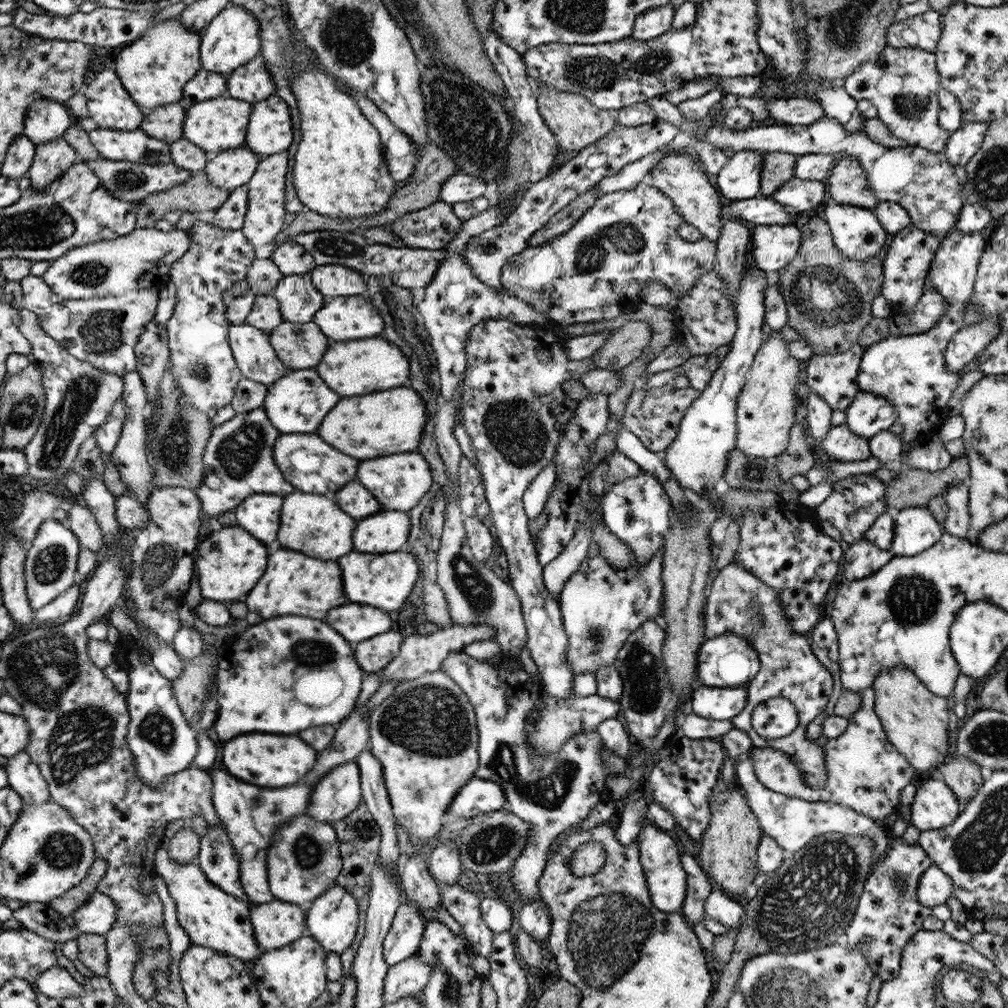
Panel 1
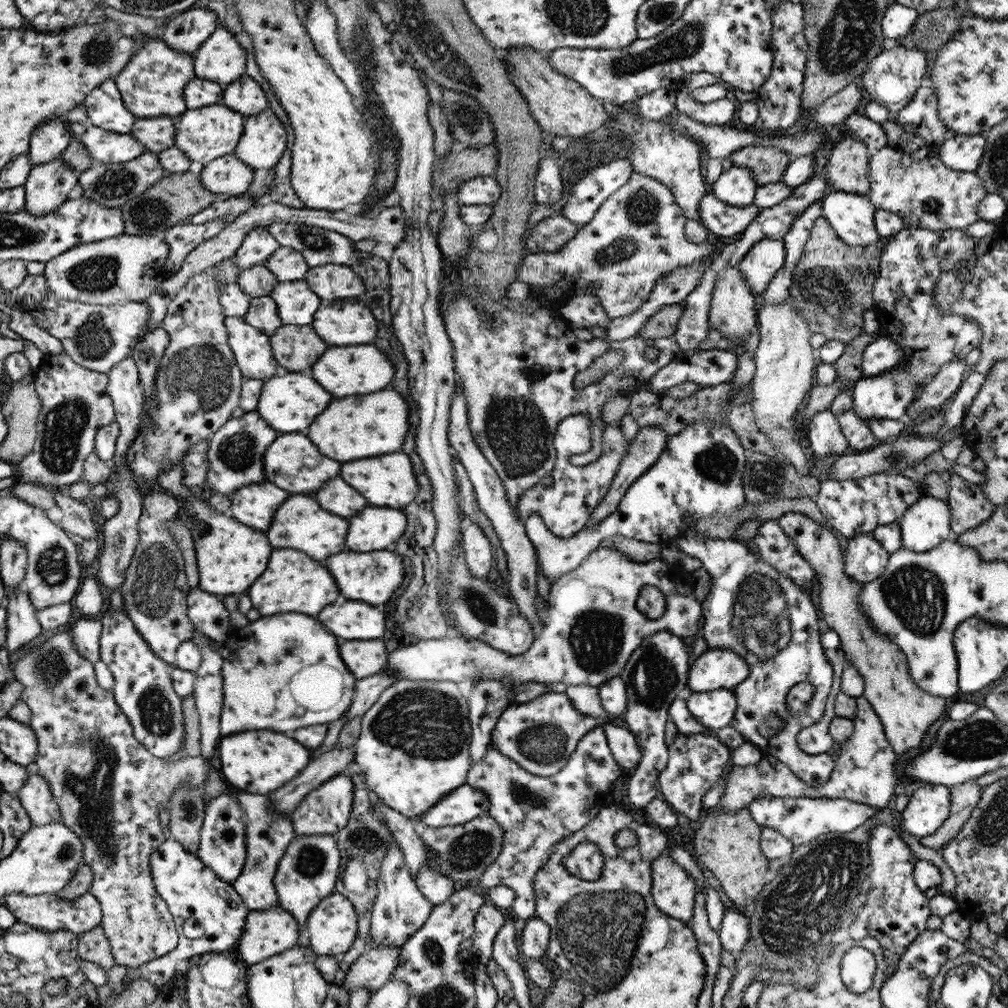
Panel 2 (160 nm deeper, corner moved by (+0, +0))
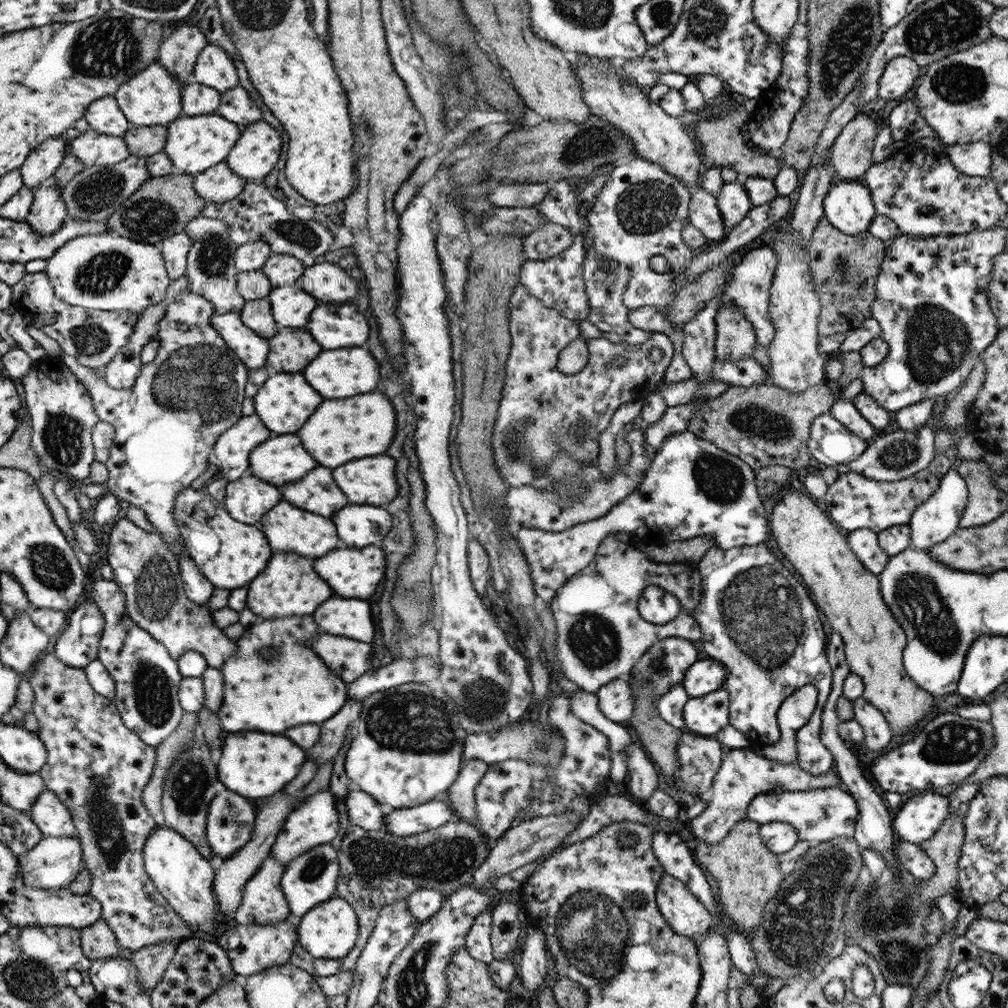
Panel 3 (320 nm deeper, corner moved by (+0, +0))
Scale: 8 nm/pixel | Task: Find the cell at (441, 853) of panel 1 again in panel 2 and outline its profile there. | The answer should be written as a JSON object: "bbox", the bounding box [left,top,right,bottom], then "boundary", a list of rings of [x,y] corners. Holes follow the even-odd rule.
{"bbox":[414,865,460,905],"boundary":[[[424,865],[424,869],[414,877],[414,883],[425,899],[434,905],[448,900],[460,886],[448,876],[438,872],[438,869],[427,865]]]}

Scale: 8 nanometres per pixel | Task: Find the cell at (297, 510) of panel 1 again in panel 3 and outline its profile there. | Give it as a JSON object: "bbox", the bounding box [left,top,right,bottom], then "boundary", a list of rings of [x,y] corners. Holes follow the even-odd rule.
{"bbox":[260,500,338,558],"boundary":[[[285,500],[273,508],[274,510],[270,510],[270,514],[266,514],[266,518],[262,518],[260,524],[262,524],[262,530],[266,530],[266,538],[270,538],[270,546],[274,546],[276,550],[296,552],[296,554],[310,556],[310,558],[320,558],[336,548],[336,544],[338,544],[336,526],[328,520],[328,517],[310,514],[306,510],[300,510],[300,507],[292,506],[292,502]]]}

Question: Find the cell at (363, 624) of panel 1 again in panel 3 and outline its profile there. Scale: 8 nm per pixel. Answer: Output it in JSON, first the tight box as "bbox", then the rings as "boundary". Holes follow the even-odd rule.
{"bbox":[311,598,376,642],"boundary":[[[330,598],[318,614],[311,615],[322,633],[370,642],[376,634],[370,604],[356,598]]]}

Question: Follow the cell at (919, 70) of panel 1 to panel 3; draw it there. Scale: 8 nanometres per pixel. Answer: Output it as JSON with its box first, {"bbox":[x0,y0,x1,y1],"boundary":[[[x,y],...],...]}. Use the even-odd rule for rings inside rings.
{"bbox":[877,56,923,100],"boundary":[[[898,56],[890,59],[879,78],[877,96],[886,100],[904,96],[916,86],[922,73],[923,68],[911,58]]]}

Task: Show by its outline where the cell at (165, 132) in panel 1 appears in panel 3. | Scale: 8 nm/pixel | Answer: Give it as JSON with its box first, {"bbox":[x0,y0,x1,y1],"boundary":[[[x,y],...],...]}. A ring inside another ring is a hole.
{"bbox":[122,125,167,157],"boundary":[[[132,125],[122,137],[128,143],[132,156],[149,157],[163,150],[166,144],[167,133],[167,126]]]}

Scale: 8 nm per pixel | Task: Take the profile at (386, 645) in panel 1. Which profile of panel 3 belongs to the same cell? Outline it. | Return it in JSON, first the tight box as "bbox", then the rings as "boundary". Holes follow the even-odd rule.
{"bbox":[312,633,370,683],"boundary":[[[318,633],[312,647],[330,670],[337,671],[346,683],[364,676],[370,666],[370,644],[328,633]]]}

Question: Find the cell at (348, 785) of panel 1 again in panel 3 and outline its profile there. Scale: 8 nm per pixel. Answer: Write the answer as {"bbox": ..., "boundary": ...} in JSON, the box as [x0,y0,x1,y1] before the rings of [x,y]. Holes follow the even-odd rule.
{"bbox":[272,789,340,867],"boundary":[[[329,789],[317,792],[309,796],[306,802],[286,818],[286,824],[272,846],[272,857],[277,856],[277,860],[281,860],[286,867],[291,861],[294,861],[294,858],[298,859],[298,856],[309,853],[314,847],[332,842],[338,835],[338,829],[340,829],[340,821],[338,821],[338,812],[336,812],[336,804],[334,804],[334,795]]]}

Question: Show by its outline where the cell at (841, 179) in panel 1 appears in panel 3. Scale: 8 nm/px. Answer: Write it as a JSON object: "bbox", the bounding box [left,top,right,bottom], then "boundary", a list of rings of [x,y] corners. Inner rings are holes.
{"bbox":[831,112,878,181],"boundary":[[[860,112],[838,134],[831,146],[836,181],[862,181],[865,172],[873,165],[872,148],[878,126],[869,115]]]}

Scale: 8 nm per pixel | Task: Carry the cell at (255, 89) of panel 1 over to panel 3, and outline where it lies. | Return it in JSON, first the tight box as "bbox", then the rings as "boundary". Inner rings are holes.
{"bbox":[216,85,262,129],"boundary":[[[238,85],[221,95],[221,106],[216,113],[224,115],[230,122],[244,129],[262,120],[259,105],[253,98],[250,98],[249,91],[245,87]]]}

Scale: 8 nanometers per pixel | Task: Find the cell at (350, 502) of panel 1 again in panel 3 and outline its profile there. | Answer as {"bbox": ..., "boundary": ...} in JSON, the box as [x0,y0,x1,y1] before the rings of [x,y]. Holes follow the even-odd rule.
{"bbox":[282,466,348,517],"boundary":[[[318,466],[310,478],[294,482],[294,486],[282,486],[282,494],[286,502],[294,502],[294,506],[302,506],[302,510],[323,517],[332,517],[348,505],[346,496],[332,480],[332,470],[324,466]]]}

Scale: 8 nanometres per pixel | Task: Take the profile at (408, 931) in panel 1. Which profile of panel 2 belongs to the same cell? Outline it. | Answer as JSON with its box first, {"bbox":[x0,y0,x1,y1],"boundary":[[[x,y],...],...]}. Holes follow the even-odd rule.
{"bbox":[336,945,402,992],"boundary":[[[388,945],[388,947],[372,946],[336,982],[345,988],[351,988],[348,990],[349,992],[359,988],[367,988],[367,990],[375,992],[391,978],[392,971],[399,965],[401,952],[402,947],[394,947],[394,945]]]}

